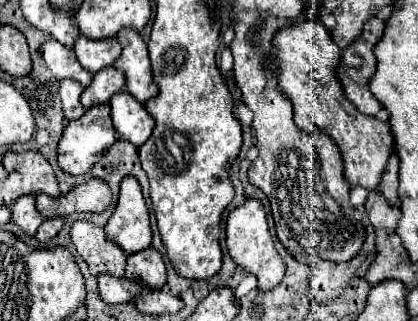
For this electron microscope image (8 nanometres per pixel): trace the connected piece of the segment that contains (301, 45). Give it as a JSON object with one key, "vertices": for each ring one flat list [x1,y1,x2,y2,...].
{"vertices":[[299,22,287,28,281,28,275,36,273,36,273,46,277,48,277,60,279,60,279,74,277,74,277,86,279,90,291,100,293,104,293,120,297,124,297,118,301,118,301,126,305,124,313,124,319,132,331,136,343,156,343,176,347,180,347,184,351,188,355,186,363,186,369,192,377,192,379,190,379,180,381,174,387,166,387,160,393,152,393,138,389,132,389,124,381,122,377,118,359,114,359,110,355,110,355,106,351,106,351,102,347,102,343,98,343,90,339,90,339,82,335,82,335,62,339,62,339,48,335,46,335,42,329,36,329,30,321,24,321,22]]}

